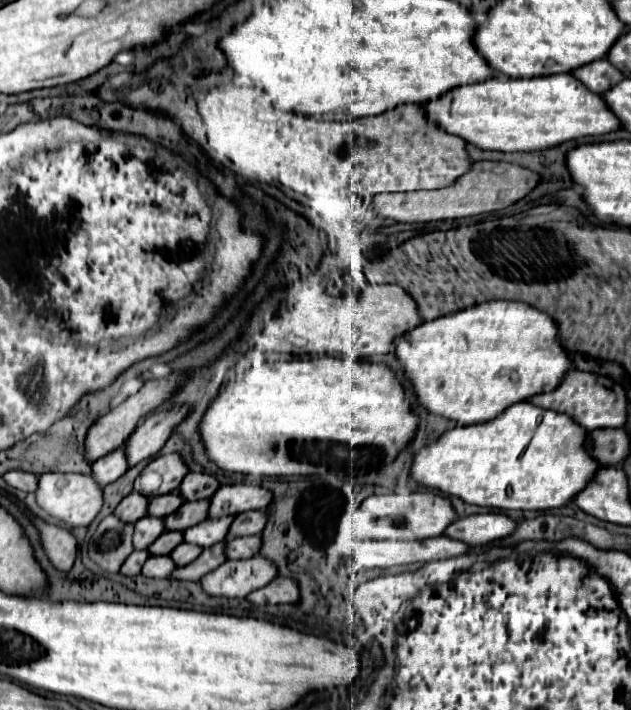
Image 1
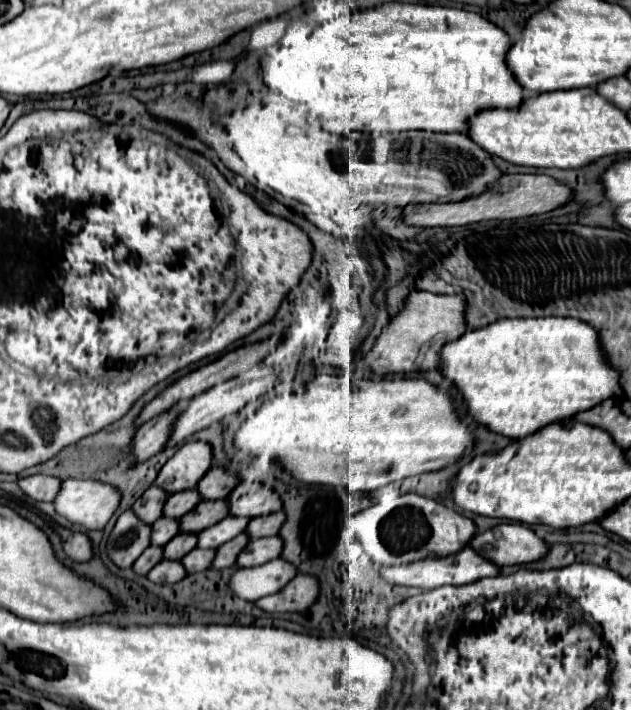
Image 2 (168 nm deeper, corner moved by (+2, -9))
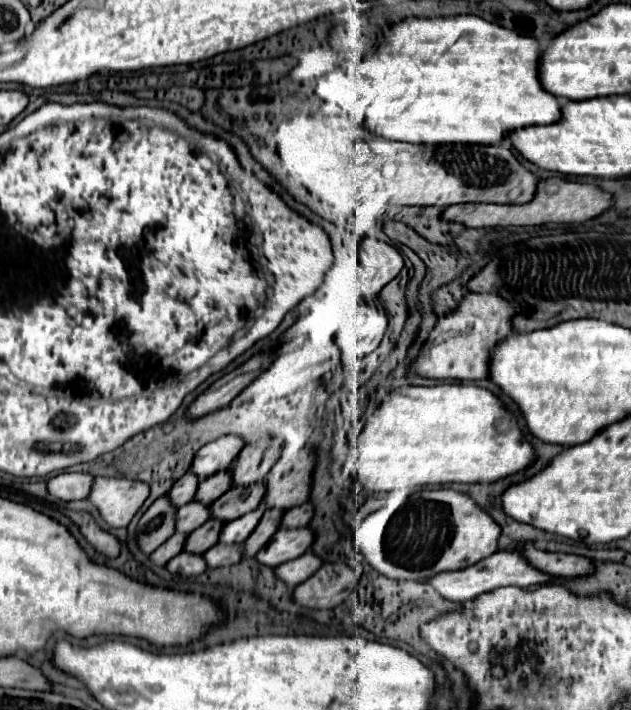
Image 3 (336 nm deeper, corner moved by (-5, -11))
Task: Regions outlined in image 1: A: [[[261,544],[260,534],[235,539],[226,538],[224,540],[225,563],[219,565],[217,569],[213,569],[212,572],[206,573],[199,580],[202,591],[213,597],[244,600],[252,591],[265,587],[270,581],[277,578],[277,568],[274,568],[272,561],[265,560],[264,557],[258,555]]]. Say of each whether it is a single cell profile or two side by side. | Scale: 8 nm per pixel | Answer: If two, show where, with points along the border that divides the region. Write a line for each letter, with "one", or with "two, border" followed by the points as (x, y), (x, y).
A: two, border (257, 555), (254, 554), (249, 558), (226, 560)

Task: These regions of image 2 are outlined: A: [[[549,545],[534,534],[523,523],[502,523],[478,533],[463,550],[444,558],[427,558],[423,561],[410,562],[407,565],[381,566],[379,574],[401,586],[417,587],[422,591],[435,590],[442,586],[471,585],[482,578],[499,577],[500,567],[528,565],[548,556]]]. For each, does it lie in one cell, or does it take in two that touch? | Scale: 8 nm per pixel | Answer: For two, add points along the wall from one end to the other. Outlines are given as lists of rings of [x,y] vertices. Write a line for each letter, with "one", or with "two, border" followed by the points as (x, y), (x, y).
A: two, border (468, 545), (477, 553), (500, 566)

